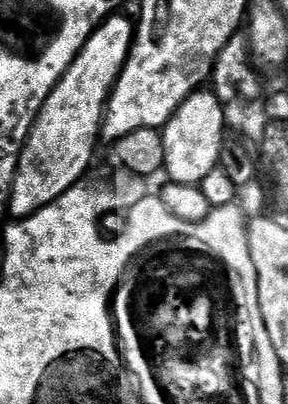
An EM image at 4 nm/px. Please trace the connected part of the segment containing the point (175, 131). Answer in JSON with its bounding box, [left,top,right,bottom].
[161,88,225,186]

